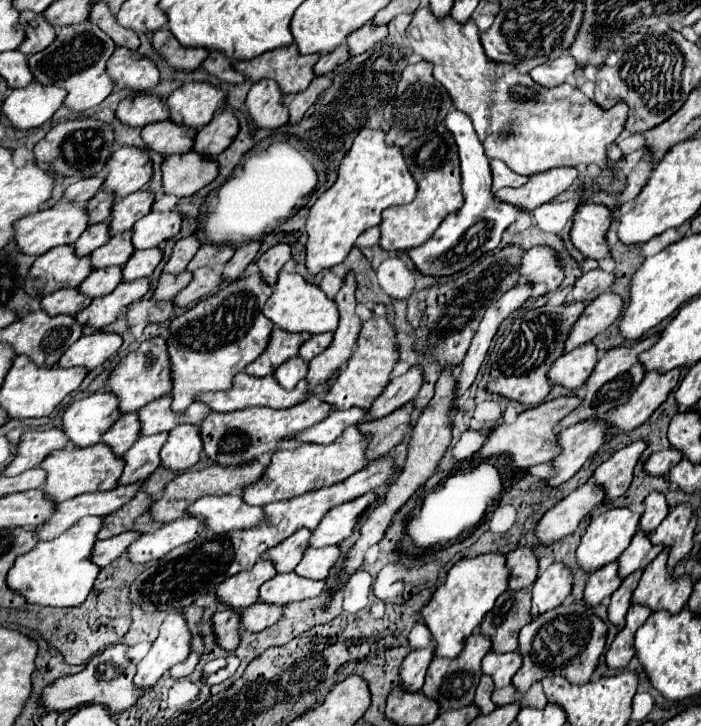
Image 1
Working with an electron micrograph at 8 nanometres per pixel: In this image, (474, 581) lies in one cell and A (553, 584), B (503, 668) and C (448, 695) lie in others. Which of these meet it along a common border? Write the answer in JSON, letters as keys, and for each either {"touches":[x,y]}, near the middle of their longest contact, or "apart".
{"A":"apart","B":"apart","C":{"touches":[460,651]}}

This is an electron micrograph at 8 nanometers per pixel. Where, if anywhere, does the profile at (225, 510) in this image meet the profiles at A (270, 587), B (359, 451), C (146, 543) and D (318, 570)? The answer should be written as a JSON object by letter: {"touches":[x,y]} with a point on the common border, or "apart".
{"A":"apart","B":{"touches":[250,503]},"C":{"touches":[202,518]},"D":"apart"}

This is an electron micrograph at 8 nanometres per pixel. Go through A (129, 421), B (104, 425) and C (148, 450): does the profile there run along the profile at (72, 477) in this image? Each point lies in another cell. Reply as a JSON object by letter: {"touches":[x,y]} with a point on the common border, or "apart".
{"A":{"touches":[111,449]},"B":{"touches":[87,446]},"C":{"touches":[121,470]}}

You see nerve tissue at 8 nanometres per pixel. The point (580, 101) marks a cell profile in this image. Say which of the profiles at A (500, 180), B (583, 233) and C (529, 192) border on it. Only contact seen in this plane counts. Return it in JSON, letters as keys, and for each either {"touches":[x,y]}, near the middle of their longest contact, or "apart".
{"A":{"touches":[508,167]},"B":"apart","C":{"touches":[554,167]}}

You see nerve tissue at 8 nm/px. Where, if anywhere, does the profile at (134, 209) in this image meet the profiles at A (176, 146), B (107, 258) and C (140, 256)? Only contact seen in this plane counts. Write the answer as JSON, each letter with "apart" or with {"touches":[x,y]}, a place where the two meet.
{"A":"apart","B":{"touches":[120,232]},"C":"apart"}

